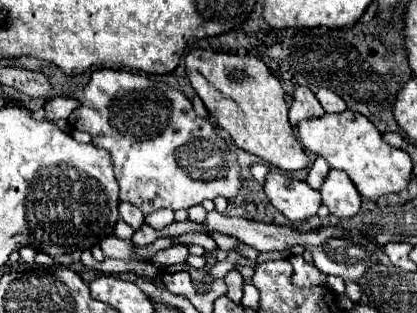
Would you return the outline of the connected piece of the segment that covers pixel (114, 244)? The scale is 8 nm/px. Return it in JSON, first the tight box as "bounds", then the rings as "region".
{"bounds":[100,237,132,259],"region":[[[106,237],[104,241],[100,241],[100,249],[104,253],[104,257],[114,257],[114,259],[132,259],[132,241],[122,241],[118,237]]]}

